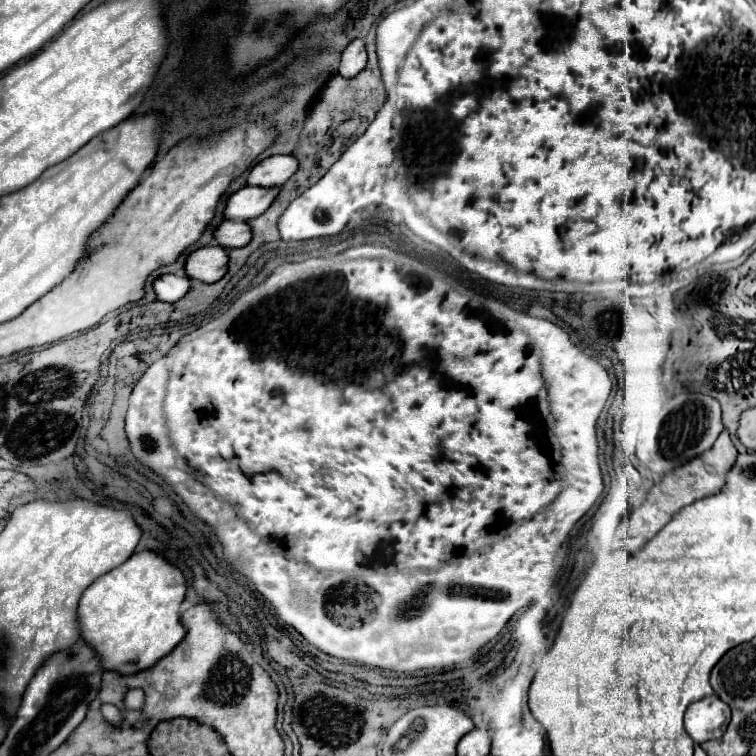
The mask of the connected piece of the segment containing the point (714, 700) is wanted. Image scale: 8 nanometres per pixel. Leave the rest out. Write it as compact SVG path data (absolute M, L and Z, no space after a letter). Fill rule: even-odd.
M708 695L688 705L684 715L684 729L694 739L694 743L704 743L708 739L714 739L716 731L724 729L726 717L728 717L728 705L720 701L718 695Z

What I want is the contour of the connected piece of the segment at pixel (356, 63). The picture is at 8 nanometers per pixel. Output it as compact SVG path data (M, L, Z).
M354 39L344 51L342 51L342 59L340 59L340 69L338 73L342 77L354 77L356 73L360 73L360 69L364 69L366 65L366 49L364 49L364 41L362 39Z

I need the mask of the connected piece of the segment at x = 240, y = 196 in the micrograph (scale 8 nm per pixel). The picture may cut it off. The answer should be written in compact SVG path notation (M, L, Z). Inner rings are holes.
M242 187L236 191L224 209L226 219L248 221L262 215L278 197L280 187Z

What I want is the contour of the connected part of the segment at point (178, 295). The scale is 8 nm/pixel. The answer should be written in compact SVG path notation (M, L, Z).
M162 275L154 281L154 291L158 295L158 301L180 301L192 287L192 279L188 275Z

